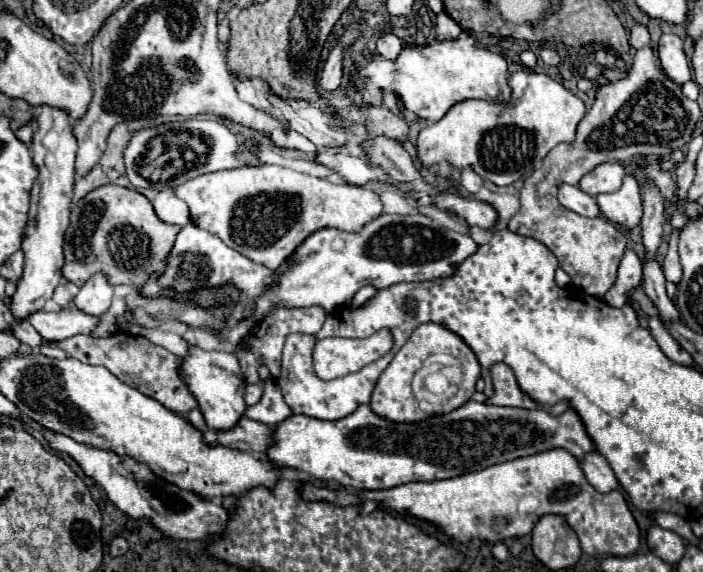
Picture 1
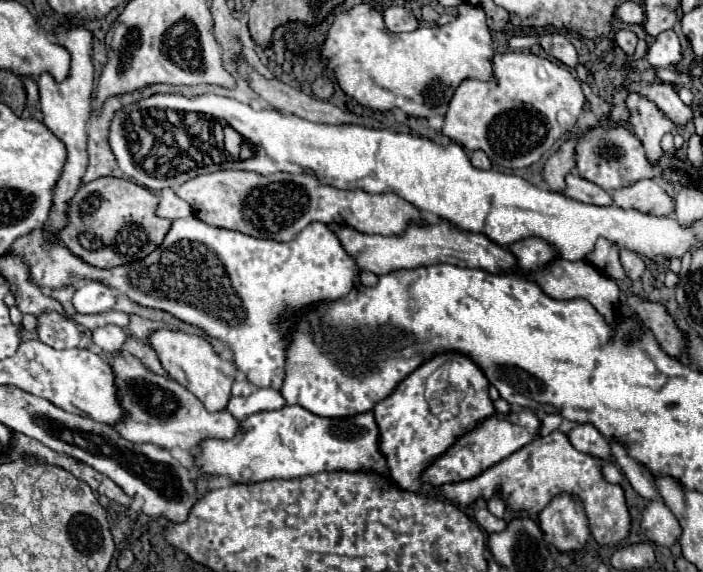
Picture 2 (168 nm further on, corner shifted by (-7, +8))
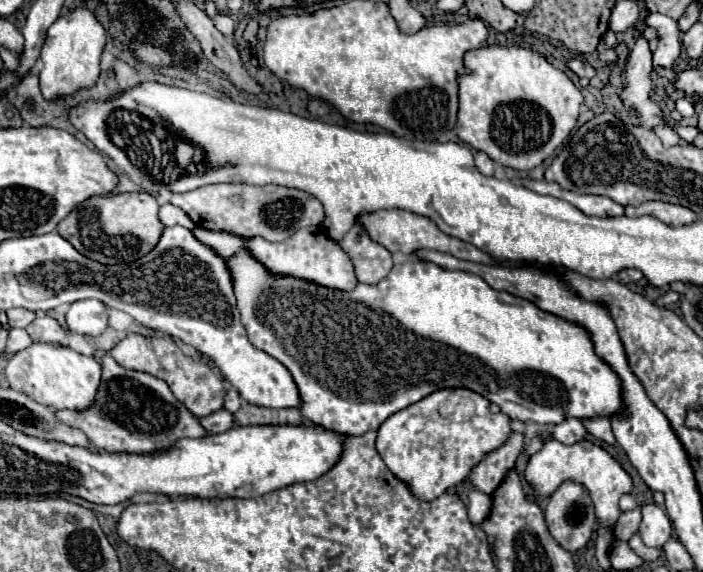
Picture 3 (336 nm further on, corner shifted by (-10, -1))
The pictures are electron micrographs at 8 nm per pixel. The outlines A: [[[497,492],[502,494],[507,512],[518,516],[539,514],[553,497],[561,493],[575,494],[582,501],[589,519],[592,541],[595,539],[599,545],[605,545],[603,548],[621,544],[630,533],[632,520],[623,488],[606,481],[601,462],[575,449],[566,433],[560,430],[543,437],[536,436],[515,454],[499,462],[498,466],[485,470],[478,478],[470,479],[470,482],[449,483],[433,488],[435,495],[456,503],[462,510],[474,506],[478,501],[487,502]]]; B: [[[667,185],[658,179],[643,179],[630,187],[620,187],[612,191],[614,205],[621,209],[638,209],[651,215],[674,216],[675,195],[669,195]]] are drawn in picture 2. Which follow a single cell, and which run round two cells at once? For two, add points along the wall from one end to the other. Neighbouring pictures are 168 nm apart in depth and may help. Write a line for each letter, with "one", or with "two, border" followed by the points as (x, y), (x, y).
A: one
B: one

